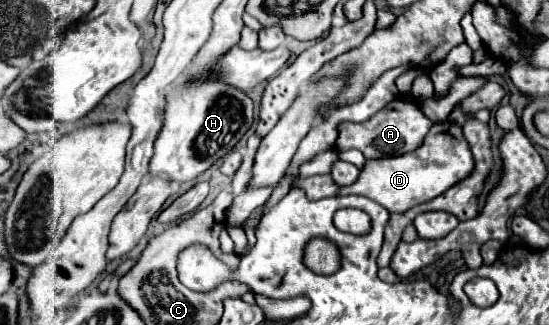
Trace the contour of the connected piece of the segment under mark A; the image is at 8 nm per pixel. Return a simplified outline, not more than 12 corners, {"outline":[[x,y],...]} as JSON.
{"outline":[[408,95],[364,123],[340,123],[336,149],[404,155],[434,123]]}

